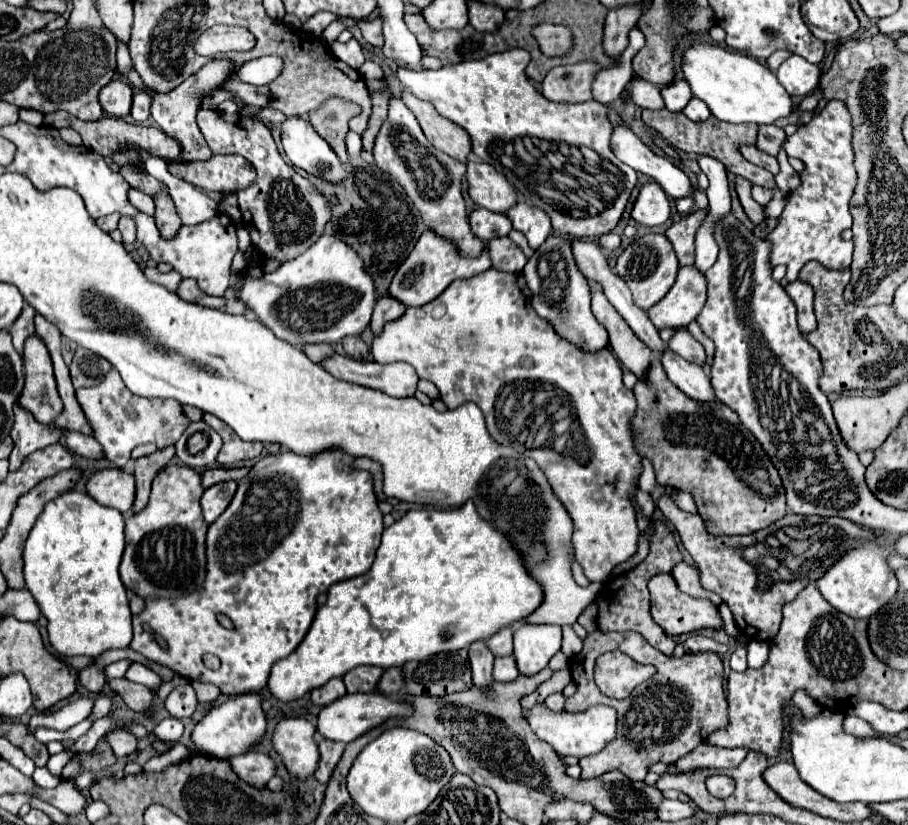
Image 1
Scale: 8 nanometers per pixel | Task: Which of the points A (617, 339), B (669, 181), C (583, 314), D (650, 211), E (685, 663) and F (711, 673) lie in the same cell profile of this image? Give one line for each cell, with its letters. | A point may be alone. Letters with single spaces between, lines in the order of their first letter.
A
B
C
D
E F

